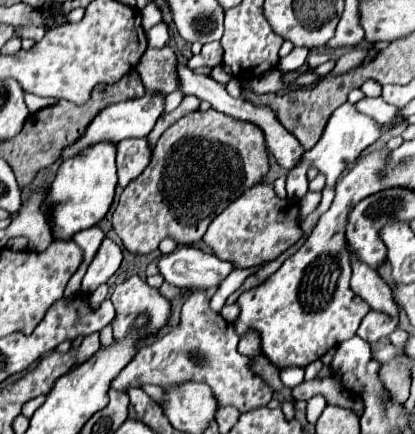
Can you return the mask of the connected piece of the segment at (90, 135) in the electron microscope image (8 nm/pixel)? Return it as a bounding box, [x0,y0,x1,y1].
[59,93,165,161]

